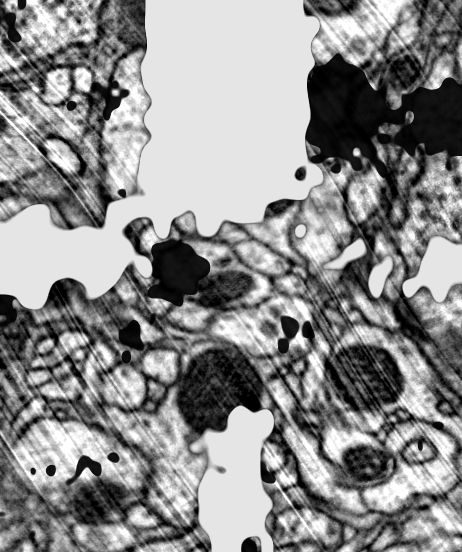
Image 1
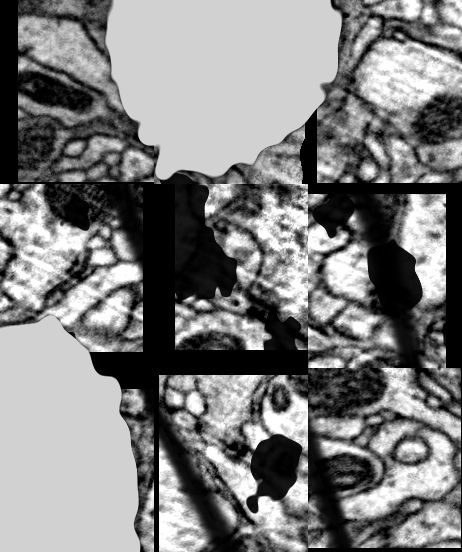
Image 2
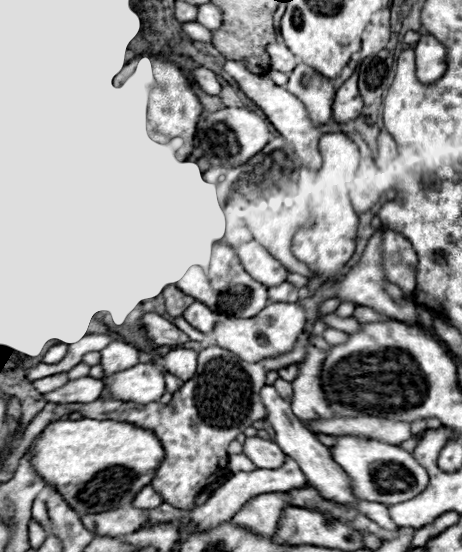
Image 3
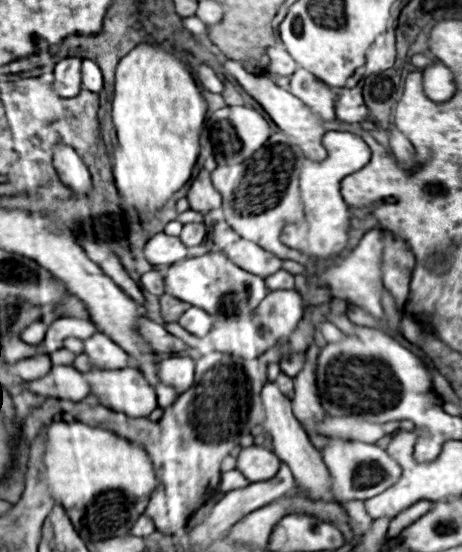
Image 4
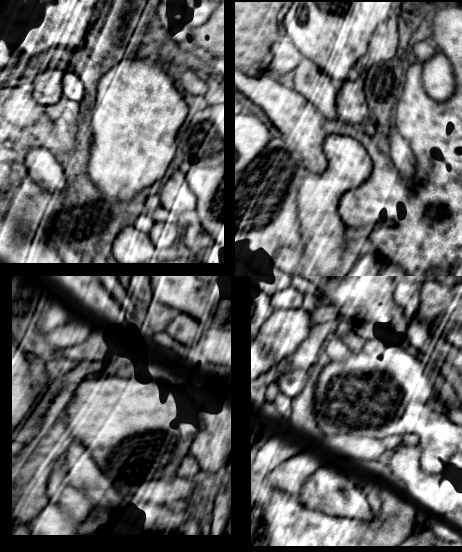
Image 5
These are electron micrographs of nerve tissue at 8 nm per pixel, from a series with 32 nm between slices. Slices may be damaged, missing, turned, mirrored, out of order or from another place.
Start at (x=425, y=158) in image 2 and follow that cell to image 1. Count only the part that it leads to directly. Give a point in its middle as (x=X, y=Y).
(x=107, y=539)

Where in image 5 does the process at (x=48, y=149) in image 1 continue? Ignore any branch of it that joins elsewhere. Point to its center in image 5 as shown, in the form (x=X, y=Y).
(x=50, y=175)

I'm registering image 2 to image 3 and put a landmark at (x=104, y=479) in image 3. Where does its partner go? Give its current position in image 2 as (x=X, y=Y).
(x=437, y=109)

